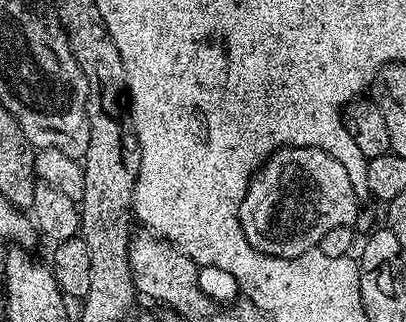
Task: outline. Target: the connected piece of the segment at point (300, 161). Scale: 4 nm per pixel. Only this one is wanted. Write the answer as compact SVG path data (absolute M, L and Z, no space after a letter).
M278 147L276 151L278 163L282 165L272 165L270 161L270 165L266 165L266 171L257 170L248 182L248 188L240 202L240 228L254 250L261 251L264 255L293 259L305 250L304 235L308 239L319 241L330 229L352 227L357 219L353 215L322 215L322 211L318 211L310 213L310 217L305 219L302 215L294 215L288 225L288 207L302 209L302 193L322 193L316 177L345 175L347 170L340 161L322 149Z

